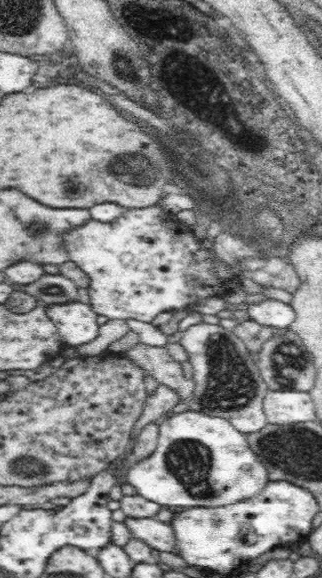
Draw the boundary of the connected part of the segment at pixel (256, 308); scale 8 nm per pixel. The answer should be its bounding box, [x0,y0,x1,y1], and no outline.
[248,299,296,328]

